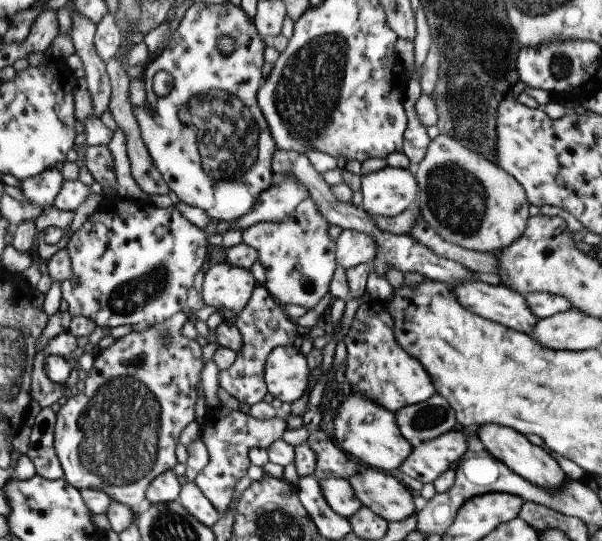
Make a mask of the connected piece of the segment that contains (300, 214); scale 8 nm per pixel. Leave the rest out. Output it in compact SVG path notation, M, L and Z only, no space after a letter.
M309 195L289 211L290 220L258 222L241 230L241 240L257 251L264 268L262 287L281 306L298 305L310 311L329 292L335 265L335 241L328 236L329 223Z

